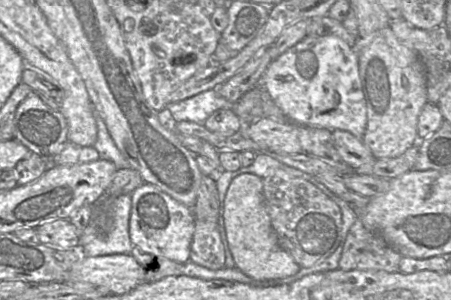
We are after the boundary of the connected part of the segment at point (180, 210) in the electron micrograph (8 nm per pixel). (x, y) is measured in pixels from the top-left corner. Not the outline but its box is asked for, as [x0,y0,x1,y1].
[129,184,194,263]

